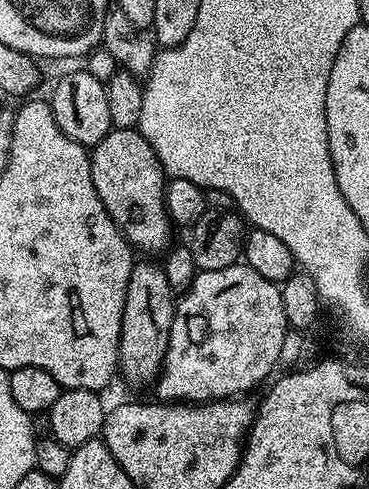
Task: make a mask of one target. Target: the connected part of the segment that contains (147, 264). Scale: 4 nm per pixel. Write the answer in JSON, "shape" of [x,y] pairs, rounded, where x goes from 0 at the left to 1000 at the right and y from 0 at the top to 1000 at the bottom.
{"shape":[[[417,530],[366,532],[358,562],[347,571],[320,703],[320,755],[325,771],[347,785],[396,787],[404,779],[409,785],[425,773],[455,714],[474,622],[477,595],[455,579],[455,562],[439,552],[436,540]]]}

